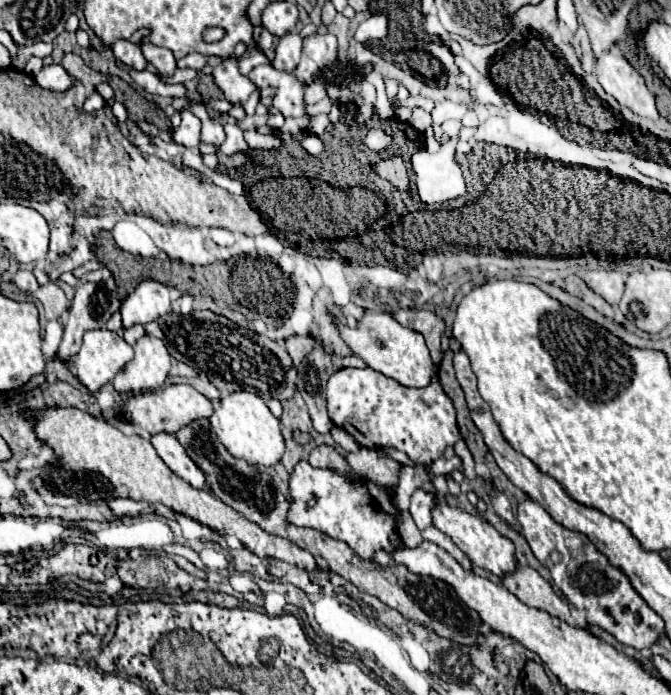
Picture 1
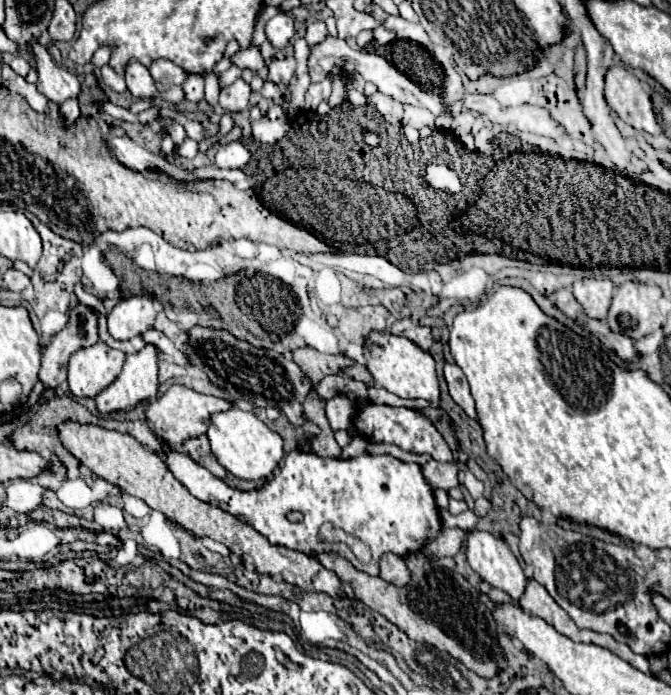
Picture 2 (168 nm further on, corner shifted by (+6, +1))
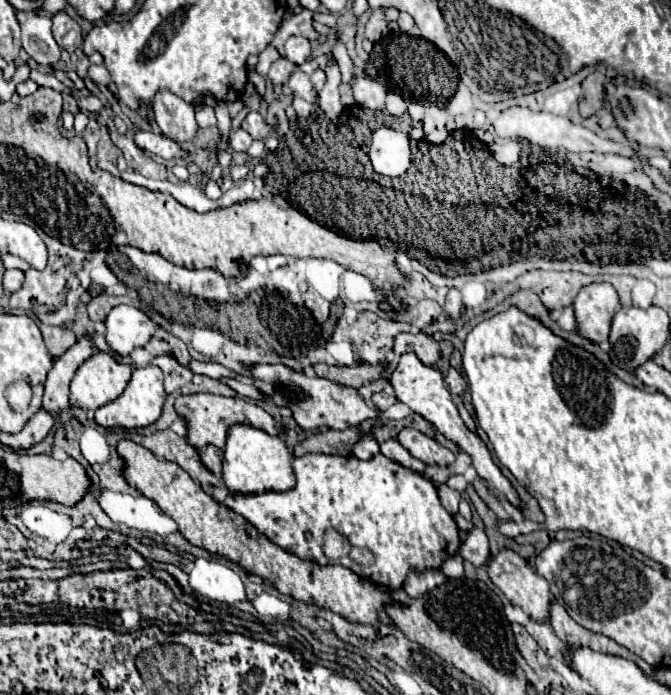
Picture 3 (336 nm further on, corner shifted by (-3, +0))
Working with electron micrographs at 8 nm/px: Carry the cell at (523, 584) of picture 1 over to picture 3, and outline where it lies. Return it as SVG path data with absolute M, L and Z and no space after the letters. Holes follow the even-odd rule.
M553 600L551 604L551 626L555 630L555 634L569 646L575 646L575 648L591 648L595 652L603 652L603 654L613 654L613 656L621 656L621 658L627 658L631 662L635 662L647 676L653 674L655 668L651 668L645 660L641 660L639 656L631 654L627 648L619 646L617 642L613 642L611 638L607 636L601 636L601 634L595 634L595 632L589 632L585 630L583 626L579 626L569 614L567 610L557 604Z

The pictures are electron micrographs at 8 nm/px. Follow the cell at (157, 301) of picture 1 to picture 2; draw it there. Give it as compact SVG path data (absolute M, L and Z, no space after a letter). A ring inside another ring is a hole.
M150 295L122 299L108 315L108 331L114 339L126 341L150 329L156 319L156 305Z

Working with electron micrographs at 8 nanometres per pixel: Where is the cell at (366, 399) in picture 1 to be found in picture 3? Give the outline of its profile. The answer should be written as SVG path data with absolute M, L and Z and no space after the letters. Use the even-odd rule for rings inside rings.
M403 428L397 436L397 440L421 462L425 464L437 464L437 466L451 466L455 462L455 456L451 450L439 446L433 438L413 430L413 428Z

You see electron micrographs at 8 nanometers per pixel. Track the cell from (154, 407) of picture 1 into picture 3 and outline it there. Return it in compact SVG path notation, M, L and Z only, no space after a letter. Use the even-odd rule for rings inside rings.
M189 394L189 396L179 396L175 400L175 408L187 420L187 426L189 426L187 440L199 450L209 446L209 444L213 444L217 448L225 448L227 432L235 424L247 424L247 426L259 428L271 436L283 434L283 428L277 424L277 420L269 412L265 412L263 408L259 408L253 402L245 402L239 396L237 398L225 398L225 396L215 396L215 394Z

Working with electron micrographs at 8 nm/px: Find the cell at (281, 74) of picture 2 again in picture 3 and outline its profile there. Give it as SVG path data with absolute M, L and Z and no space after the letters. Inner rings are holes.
M295 72L289 80L289 88L293 90L293 96L297 96L297 98L303 98L307 102L317 100L317 90L305 72Z

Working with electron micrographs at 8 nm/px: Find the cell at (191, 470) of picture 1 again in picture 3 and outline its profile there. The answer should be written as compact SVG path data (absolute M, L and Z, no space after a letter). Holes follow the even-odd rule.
M305 454L293 460L293 472L297 486L289 492L265 492L255 496L229 494L223 504L241 514L279 548L317 564L347 566L363 580L371 580L387 590L399 590L409 572L439 570L447 558L459 552L459 528L453 516L441 506L433 482L383 454L371 460ZM327 530L337 530L351 546L369 548L375 562L361 566L351 558L327 558L323 554Z

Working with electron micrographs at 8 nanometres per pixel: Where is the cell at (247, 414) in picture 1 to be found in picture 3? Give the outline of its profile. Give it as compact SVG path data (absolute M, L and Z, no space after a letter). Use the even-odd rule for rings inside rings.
M231 426L227 436L227 448L223 458L223 482L231 494L263 494L263 492L287 492L295 486L295 474L291 470L293 456L283 438L269 436L267 432L251 426Z

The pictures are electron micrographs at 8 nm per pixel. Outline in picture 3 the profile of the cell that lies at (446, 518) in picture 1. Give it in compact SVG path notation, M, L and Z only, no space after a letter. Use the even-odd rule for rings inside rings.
M501 550L497 556L489 560L489 578L491 582L507 596L507 600L519 606L525 614L529 614L535 622L549 622L549 606L553 602L553 594L549 590L549 582L543 580L535 570L513 550Z

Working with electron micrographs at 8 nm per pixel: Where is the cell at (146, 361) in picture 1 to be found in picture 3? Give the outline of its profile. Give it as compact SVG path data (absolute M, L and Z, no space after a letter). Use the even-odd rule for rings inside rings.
M145 366L145 368L133 370L133 376L131 376L125 392L119 398L115 398L113 402L97 408L93 420L99 426L107 428L107 430L113 430L113 428L127 428L127 430L131 430L131 428L151 426L161 416L161 408L163 408L165 396L167 394L163 390L163 372L157 366Z

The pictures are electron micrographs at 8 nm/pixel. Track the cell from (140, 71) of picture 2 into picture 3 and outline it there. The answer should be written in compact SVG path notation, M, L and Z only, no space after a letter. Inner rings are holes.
M157 92L153 110L155 122L165 138L171 138L175 142L189 142L195 138L199 130L195 110L185 100L171 92Z

